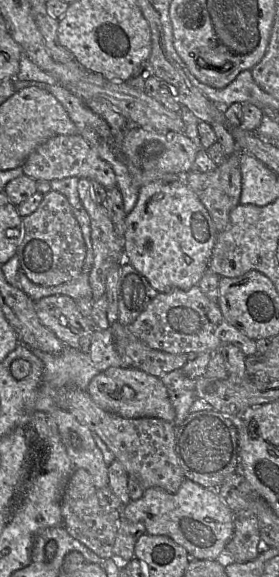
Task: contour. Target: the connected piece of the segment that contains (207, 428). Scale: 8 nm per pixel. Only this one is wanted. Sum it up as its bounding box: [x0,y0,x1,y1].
[175,410,238,489]

